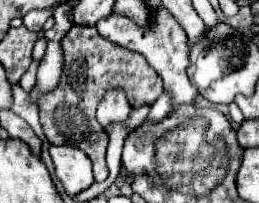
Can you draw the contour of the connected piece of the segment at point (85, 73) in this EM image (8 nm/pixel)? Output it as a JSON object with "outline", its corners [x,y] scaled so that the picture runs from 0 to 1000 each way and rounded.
{"outline":[[[282,123],[243,192],[243,251],[251,251],[251,330],[228,429],[205,458],[166,468],[151,498],[158,616],[189,704],[305,724],[359,803],[367,892],[405,892],[421,862],[405,803],[413,655],[367,586],[367,537],[390,478],[405,468],[413,438],[467,429],[483,438],[514,517],[529,527],[583,517],[622,468],[629,409],[606,350],[591,350],[591,330],[560,300],[560,281],[444,212],[421,212],[413,192],[390,192],[367,133]]]}

